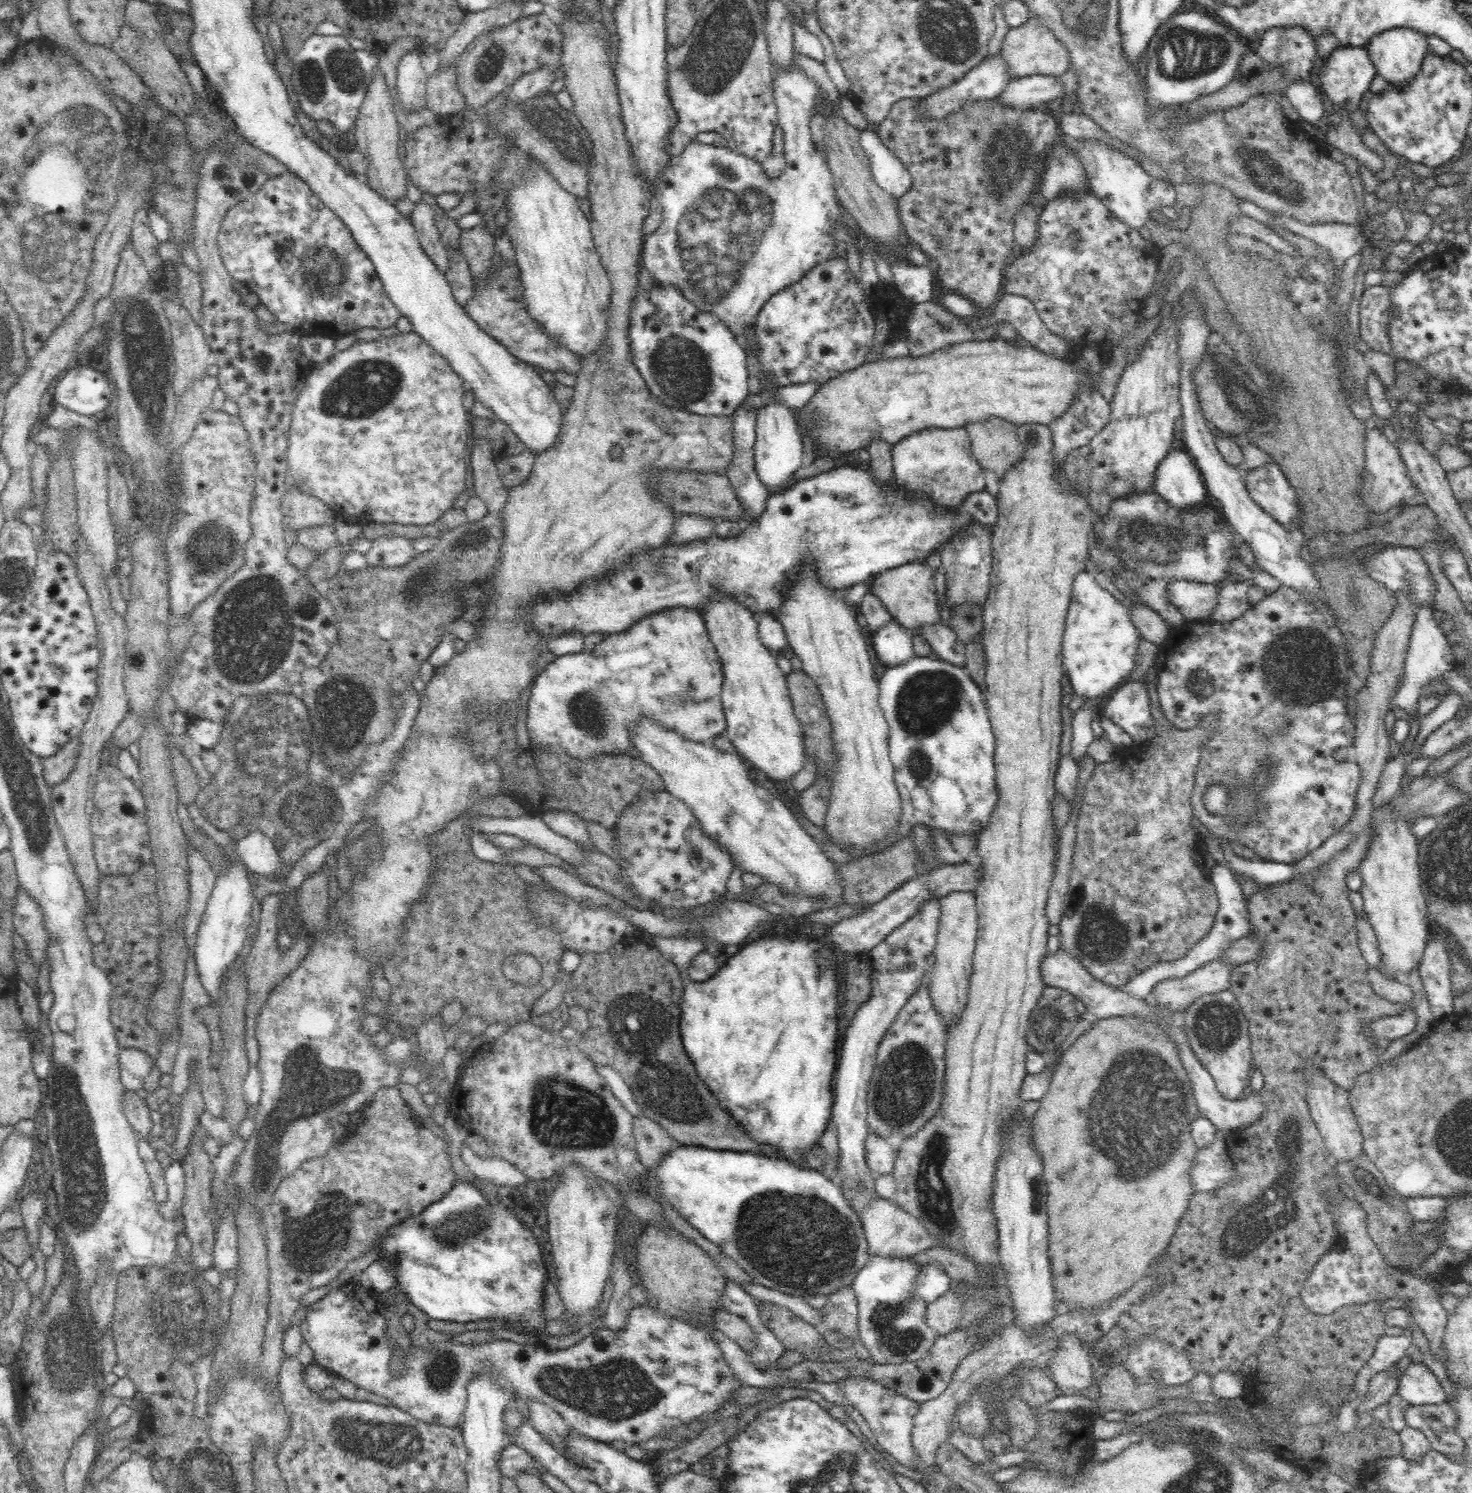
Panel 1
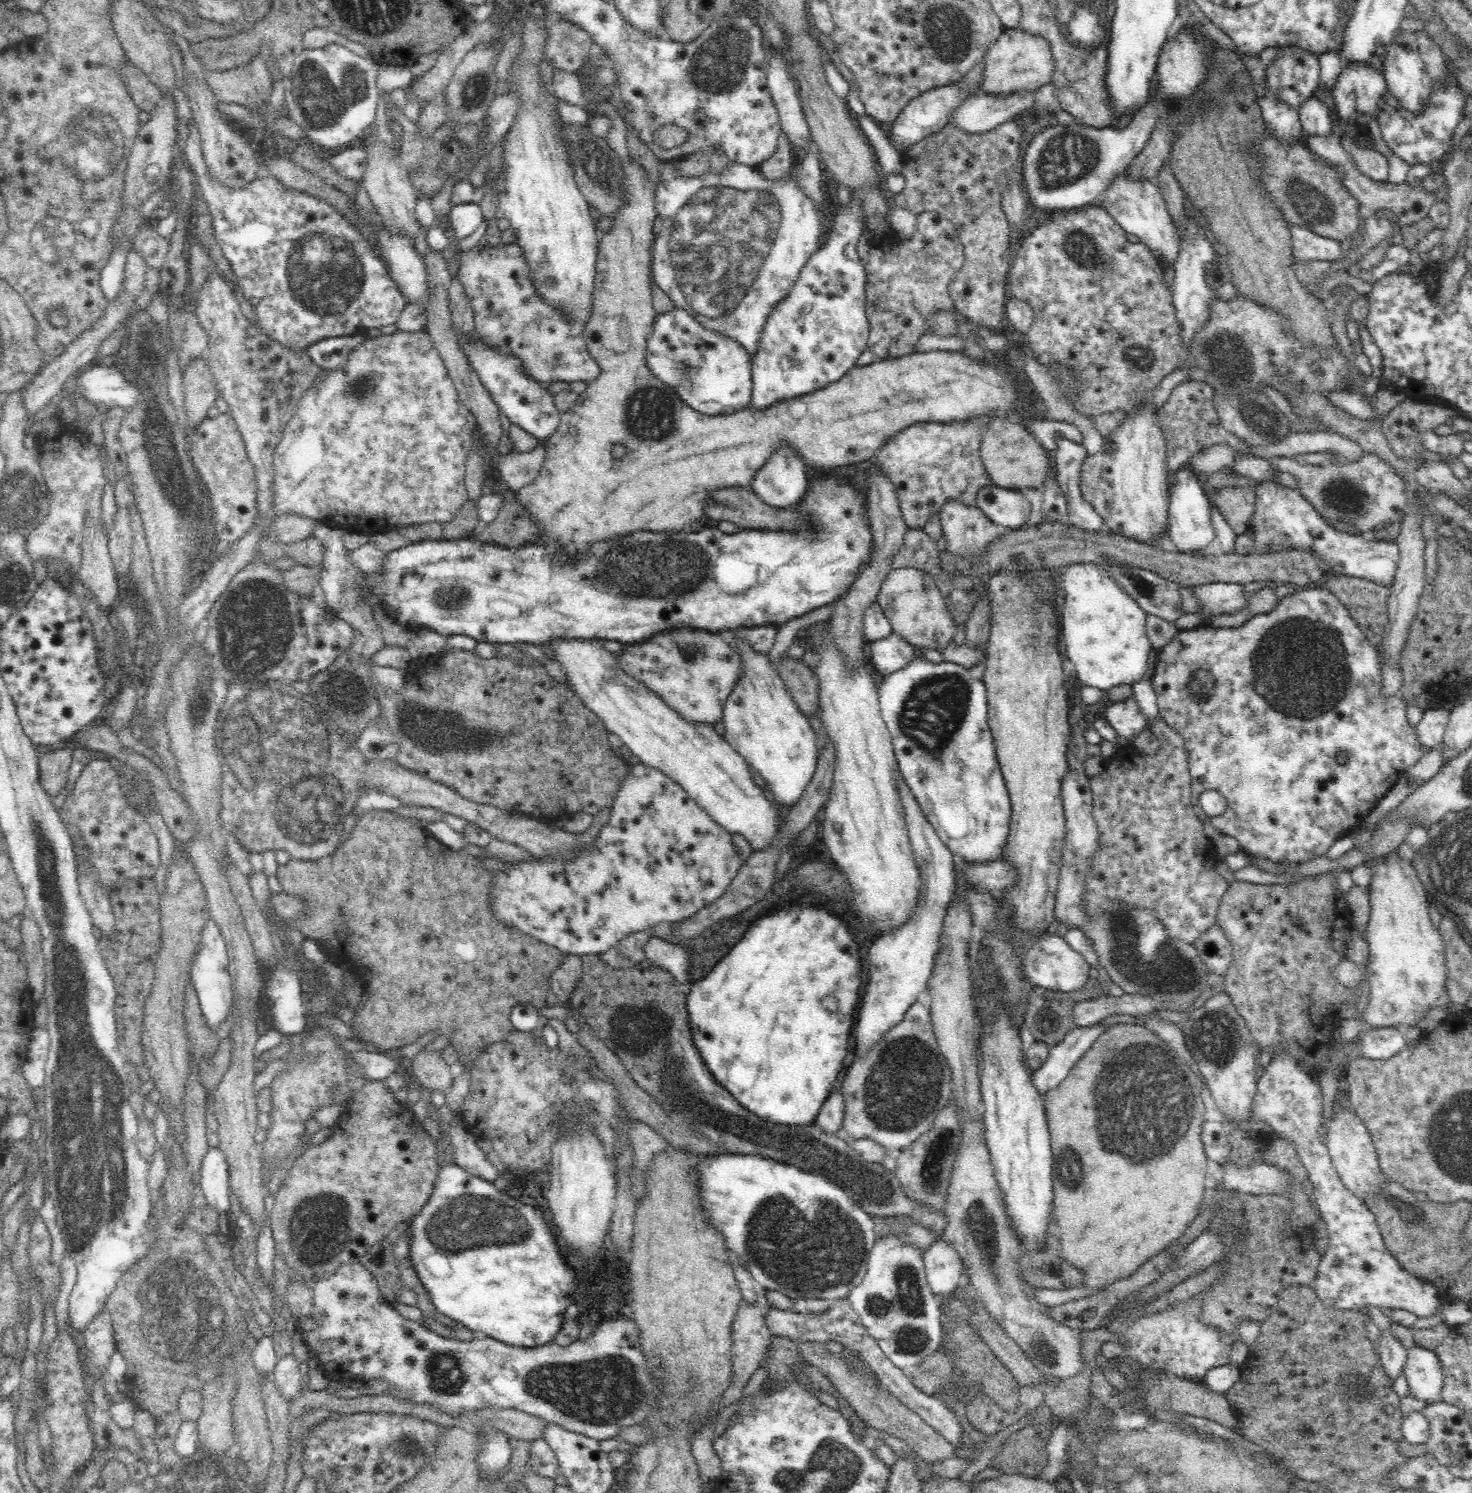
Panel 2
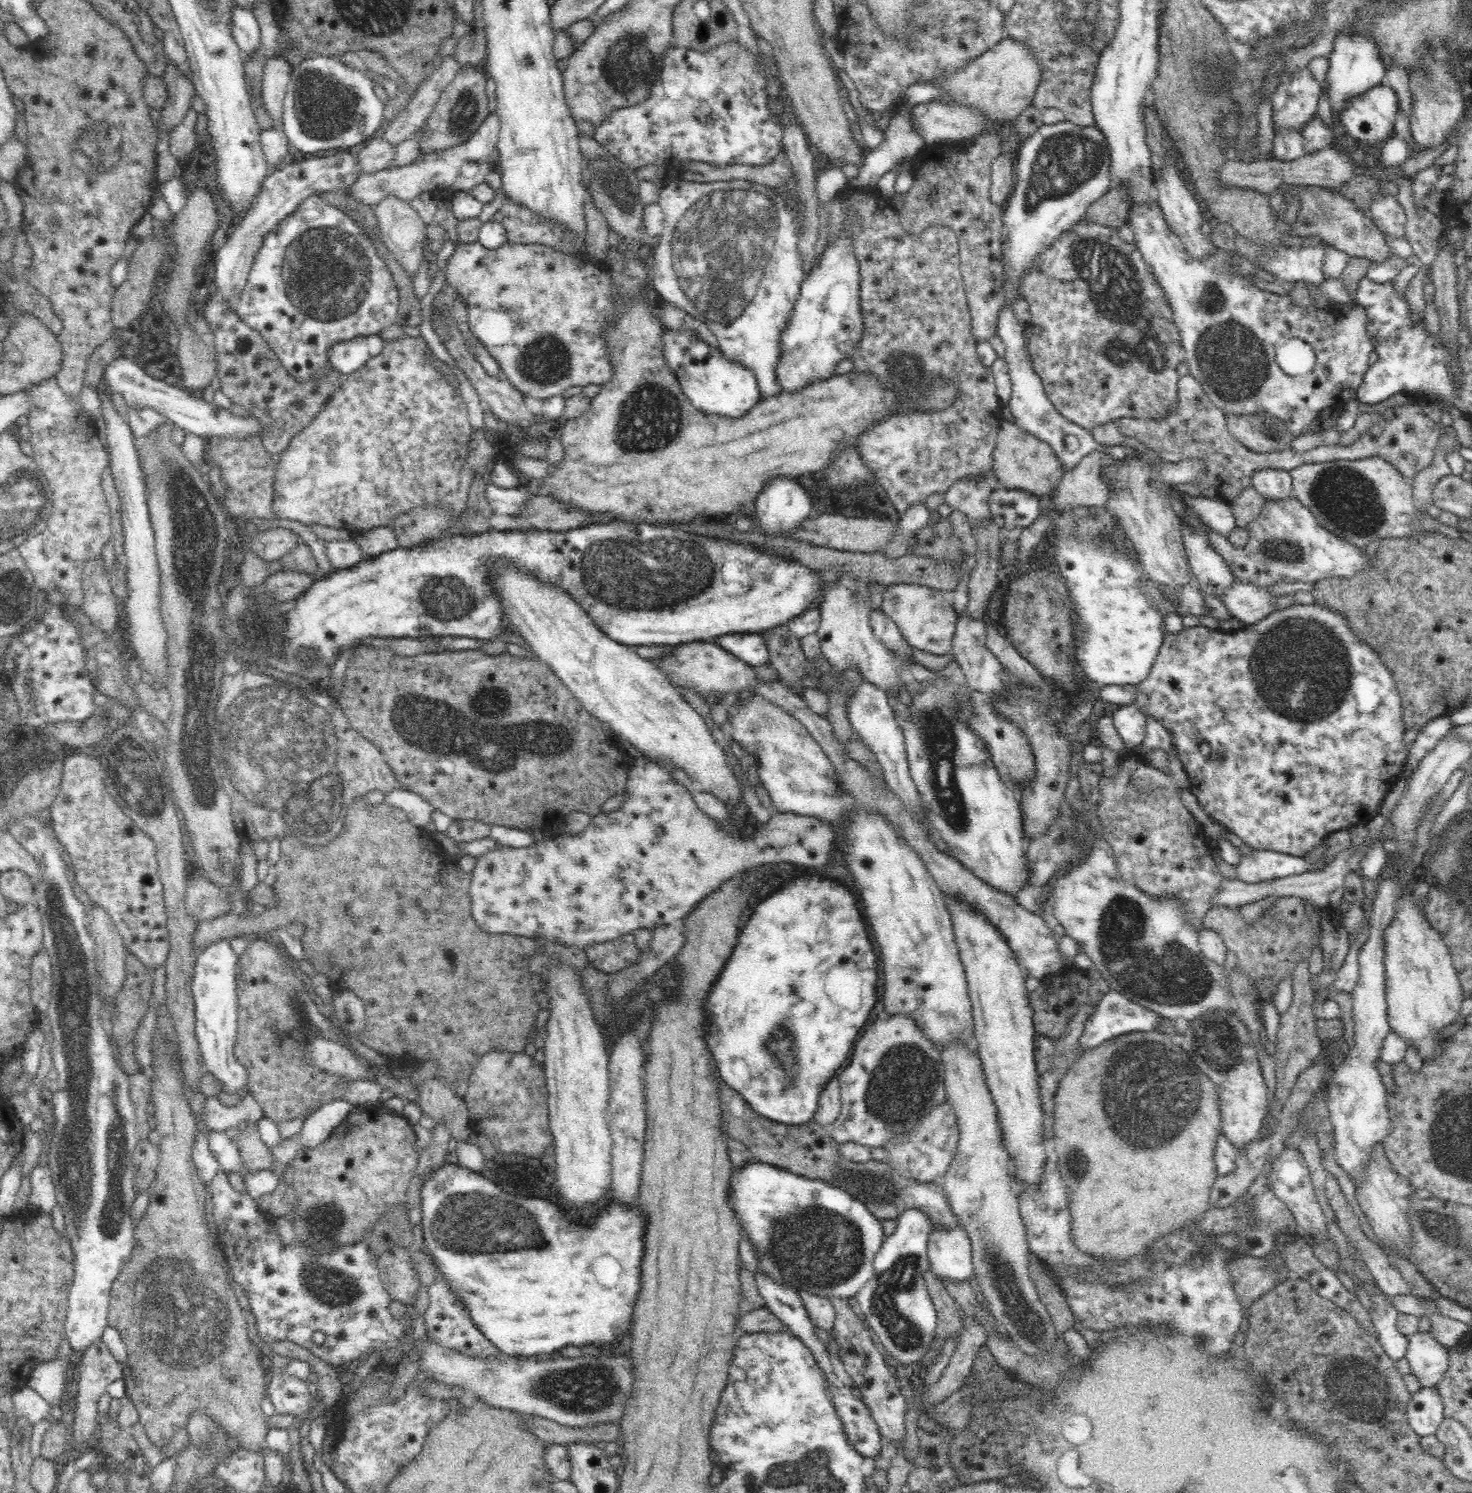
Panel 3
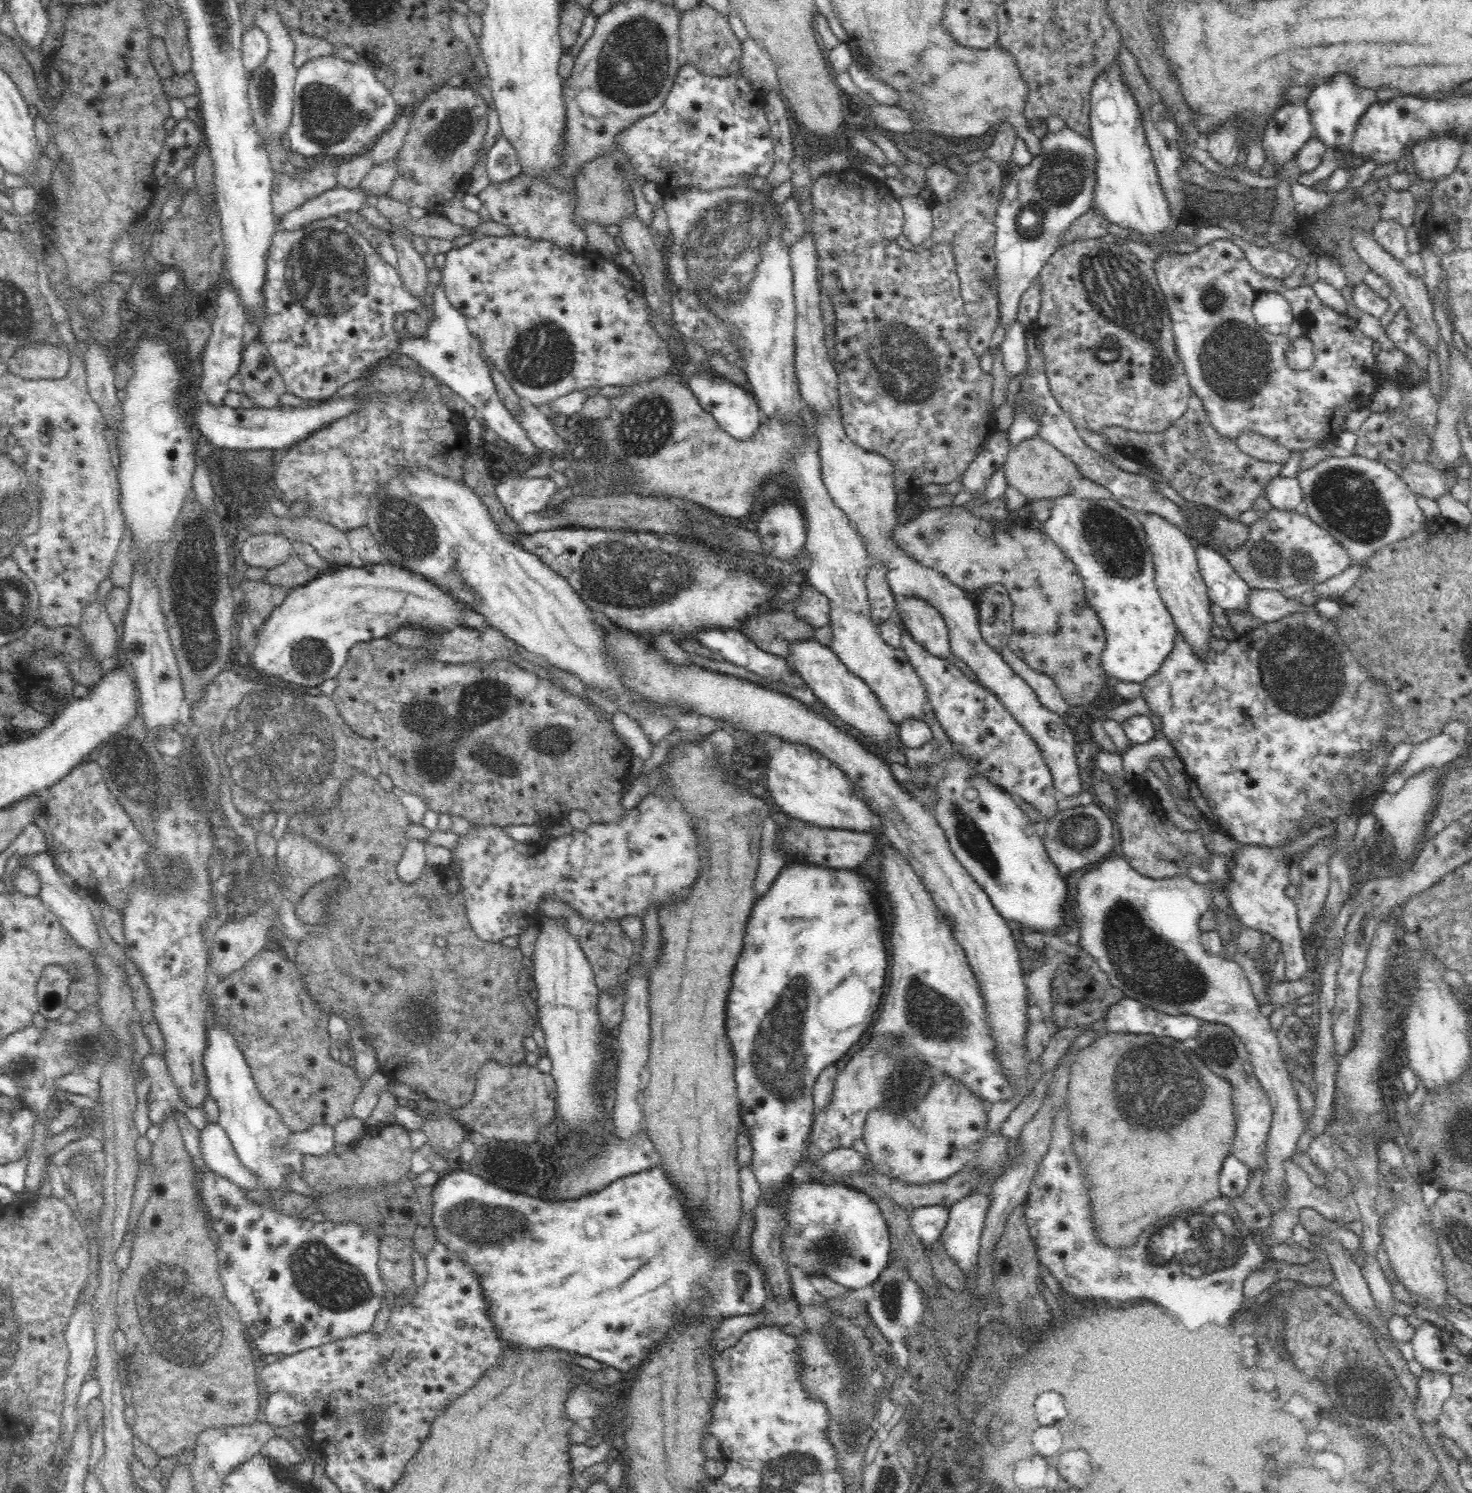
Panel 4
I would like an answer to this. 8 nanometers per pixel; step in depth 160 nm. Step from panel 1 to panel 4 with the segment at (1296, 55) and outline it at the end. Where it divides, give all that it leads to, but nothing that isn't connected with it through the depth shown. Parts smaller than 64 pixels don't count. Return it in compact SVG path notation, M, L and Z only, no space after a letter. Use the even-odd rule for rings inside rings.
M1306 101L1278 108L1273 118L1262 136L1265 152L1265 163L1262 172L1259 172L1262 176L1275 174L1274 163L1280 162L1285 165L1294 160L1305 142L1314 136Z

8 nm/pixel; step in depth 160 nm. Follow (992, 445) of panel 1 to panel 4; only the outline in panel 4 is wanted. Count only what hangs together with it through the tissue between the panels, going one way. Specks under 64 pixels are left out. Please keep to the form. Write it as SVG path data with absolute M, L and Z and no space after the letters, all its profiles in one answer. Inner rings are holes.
M1038 435L1024 439L1017 445L1010 443L1003 468L1007 484L1024 494L1029 502L1066 495L1072 492L1072 484L1084 477L1070 458Z

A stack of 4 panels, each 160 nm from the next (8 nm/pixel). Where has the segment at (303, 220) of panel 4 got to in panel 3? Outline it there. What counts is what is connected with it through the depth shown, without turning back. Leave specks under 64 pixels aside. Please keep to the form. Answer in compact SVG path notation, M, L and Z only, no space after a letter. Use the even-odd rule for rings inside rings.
M488 113L485 121L469 139L466 139L466 142L446 150L424 153L421 159L401 167L390 167L375 173L362 173L354 184L340 194L342 196L353 195L356 200L375 208L386 195L396 195L398 199L410 202L426 191L438 190L450 194L455 191L469 191L486 181L491 166L490 154L497 146L499 132L498 113Z

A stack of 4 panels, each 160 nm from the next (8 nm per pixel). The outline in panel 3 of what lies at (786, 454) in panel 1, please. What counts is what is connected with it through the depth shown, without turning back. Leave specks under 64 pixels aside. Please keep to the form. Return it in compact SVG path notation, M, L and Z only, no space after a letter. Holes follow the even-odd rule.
M788 476L772 477L754 501L757 527L766 535L773 534L784 538L794 534L793 530L808 518L812 508L806 487L801 481Z

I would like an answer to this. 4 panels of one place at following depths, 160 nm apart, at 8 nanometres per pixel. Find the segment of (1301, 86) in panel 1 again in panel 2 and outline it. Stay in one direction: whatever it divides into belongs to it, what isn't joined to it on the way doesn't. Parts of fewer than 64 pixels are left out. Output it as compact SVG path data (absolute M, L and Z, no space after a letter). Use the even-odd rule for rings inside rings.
M1315 95L1309 96L1299 106L1299 119L1307 135L1325 137L1332 134L1332 121L1330 110Z

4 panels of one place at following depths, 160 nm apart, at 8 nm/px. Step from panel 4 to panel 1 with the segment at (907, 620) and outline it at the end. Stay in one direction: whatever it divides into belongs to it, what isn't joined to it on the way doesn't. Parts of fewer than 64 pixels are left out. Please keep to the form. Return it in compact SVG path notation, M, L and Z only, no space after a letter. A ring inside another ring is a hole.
M926 560L918 563L908 563L896 568L884 570L870 581L871 592L888 609L892 619L896 619L906 629L914 632L926 625L933 625L940 620L940 609L936 598L934 574Z

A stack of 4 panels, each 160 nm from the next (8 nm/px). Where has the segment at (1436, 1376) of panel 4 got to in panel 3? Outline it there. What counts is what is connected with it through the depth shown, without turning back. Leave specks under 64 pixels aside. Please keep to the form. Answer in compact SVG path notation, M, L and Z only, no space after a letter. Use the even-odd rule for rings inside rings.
M1421 1387L1412 1394L1407 1406L1407 1419L1412 1430L1420 1436L1435 1434L1444 1416L1444 1405L1437 1387Z

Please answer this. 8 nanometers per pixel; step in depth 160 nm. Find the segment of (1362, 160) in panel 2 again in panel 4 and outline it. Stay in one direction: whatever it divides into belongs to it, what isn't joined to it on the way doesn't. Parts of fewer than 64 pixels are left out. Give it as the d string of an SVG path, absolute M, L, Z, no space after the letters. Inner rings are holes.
M1380 219L1373 226L1374 239L1382 247L1390 252L1397 260L1404 261L1409 254L1406 227L1398 223L1398 220Z

